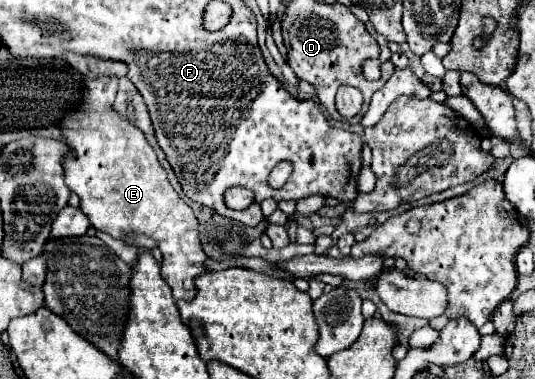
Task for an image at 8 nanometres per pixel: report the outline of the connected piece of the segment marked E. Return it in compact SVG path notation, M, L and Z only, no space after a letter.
M94 78L84 80L84 84L88 90L80 110L62 120L64 142L72 148L72 154L64 160L66 186L80 196L80 206L96 230L116 240L126 240L134 234L156 240L162 252L162 278L172 288L174 300L196 298L194 278L208 270L208 256L202 250L192 208L172 188L142 130L112 110L118 78Z

